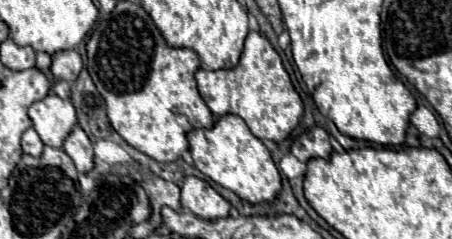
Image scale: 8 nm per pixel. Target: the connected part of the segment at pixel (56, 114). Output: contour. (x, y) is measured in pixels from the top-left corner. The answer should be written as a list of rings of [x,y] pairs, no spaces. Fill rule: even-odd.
[[[50,91],[46,99],[36,101],[28,113],[44,145],[52,145],[58,149],[62,147],[64,139],[78,123],[74,105],[70,101],[60,99],[54,91]]]

